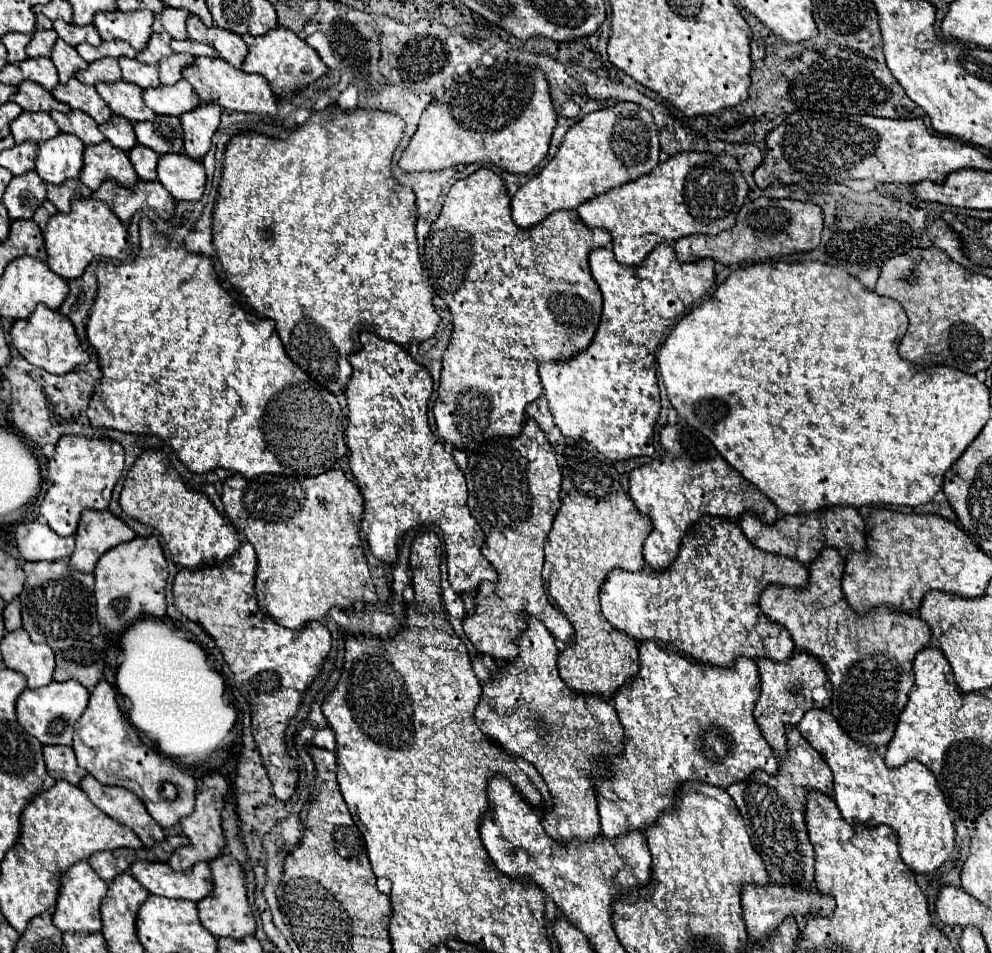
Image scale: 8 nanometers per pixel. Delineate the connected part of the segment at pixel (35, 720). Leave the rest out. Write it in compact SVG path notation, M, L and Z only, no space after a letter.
M50 682L48 686L42 686L38 690L26 688L20 698L16 700L16 714L18 722L26 728L28 734L38 738L42 744L72 744L72 732L76 718L82 716L82 712L88 706L88 690L76 682Z

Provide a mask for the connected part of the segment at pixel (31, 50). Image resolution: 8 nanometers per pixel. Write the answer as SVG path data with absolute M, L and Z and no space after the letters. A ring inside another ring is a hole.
M36 14L36 30L34 30L34 34L32 34L30 44L26 46L26 54L28 54L30 58L38 58L38 56L50 58L56 38L58 38L58 34L54 34L52 20L48 20L48 18L42 16L42 14Z

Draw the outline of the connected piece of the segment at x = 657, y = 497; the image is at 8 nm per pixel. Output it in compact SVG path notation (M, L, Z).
M684 420L660 428L660 458L630 472L630 498L652 522L652 532L644 540L644 560L652 570L668 568L678 556L682 536L704 514L740 520L742 512L754 510L766 524L774 524L778 510L752 482L728 466L712 442L698 434Z

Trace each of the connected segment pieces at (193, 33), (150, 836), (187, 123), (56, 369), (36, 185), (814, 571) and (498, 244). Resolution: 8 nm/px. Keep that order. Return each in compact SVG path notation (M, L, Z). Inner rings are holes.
M194 14L188 16L188 36L196 42L204 42L208 46L214 46L214 50L218 52L220 58L224 58L226 62L230 62L232 66L240 68L246 54L248 54L248 46L244 44L242 36L218 28L218 26L204 26L204 22L200 18L196 18Z
M86 774L80 782L80 788L86 792L86 796L92 800L94 806L98 806L102 812L106 812L110 818L118 822L126 822L126 826L134 828L138 838L144 842L146 848L154 846L164 838L162 828L150 818L144 804L134 796L134 792L122 788L122 786L106 786L100 784L94 776ZM146 828L152 828L154 832L144 832Z
M202 102L198 104L198 110L192 110L180 118L184 128L184 152L190 158L202 160L206 156L212 144L212 136L220 124L220 114L222 108L218 108L218 104Z
M40 304L30 318L16 320L10 328L10 338L12 338L12 344L16 346L16 350L26 360L30 360L34 366L44 368L46 372L52 372L52 374L68 374L68 372L76 370L80 364L90 360L88 352L82 350L82 346L80 346L80 340L74 332L72 322L66 316L58 314L56 310L46 308L44 304Z
M26 172L22 176L14 176L8 184L2 204L8 208L12 220L32 218L34 210L46 200L46 184L38 178L36 172Z
M822 548L818 558L808 566L808 584L804 588L790 588L780 584L770 584L760 594L760 608L762 612L776 624L782 624L794 644L796 650L804 650L808 654L814 654L822 668L826 670L830 682L832 682L832 704L828 706L828 712L836 716L840 726L858 742L876 746L884 750L894 736L896 722L900 718L902 708L908 702L910 688L914 684L914 656L918 650L930 644L932 632L930 626L918 616L904 610L894 608L874 608L868 614L854 612L842 592L840 580L844 572L844 558L838 554L838 550Z
M480 168L474 174L458 180L450 188L450 192L448 192L448 196L444 200L442 212L434 220L430 232L428 232L426 240L424 240L424 268L426 268L428 280L430 280L432 288L434 288L434 292L440 298L444 298L444 302L448 304L450 314L452 314L452 324L454 324L450 344L448 344L448 348L444 352L444 358L442 358L442 378L440 378L438 394L436 394L436 400L434 400L434 406L432 406L438 434L444 440L454 442L462 450L472 450L472 448L480 446L480 442L486 442L486 440L490 440L494 436L518 436L520 434L522 424L524 424L524 408L526 408L526 404L534 402L542 394L542 384L540 384L540 378L538 378L538 364L542 360L566 360L566 358L572 358L574 354L586 350L588 344L594 338L594 332L598 328L600 314L602 314L602 296L600 296L598 284L594 282L594 278L590 274L588 254L590 254L590 250L600 248L600 246L602 248L612 248L610 234L606 234L606 230L588 230L588 226L578 218L578 214L574 210L560 210L560 212L550 214L546 220L538 222L538 226L518 228L512 222L512 216L510 216L510 196L508 196L506 184L490 168Z

